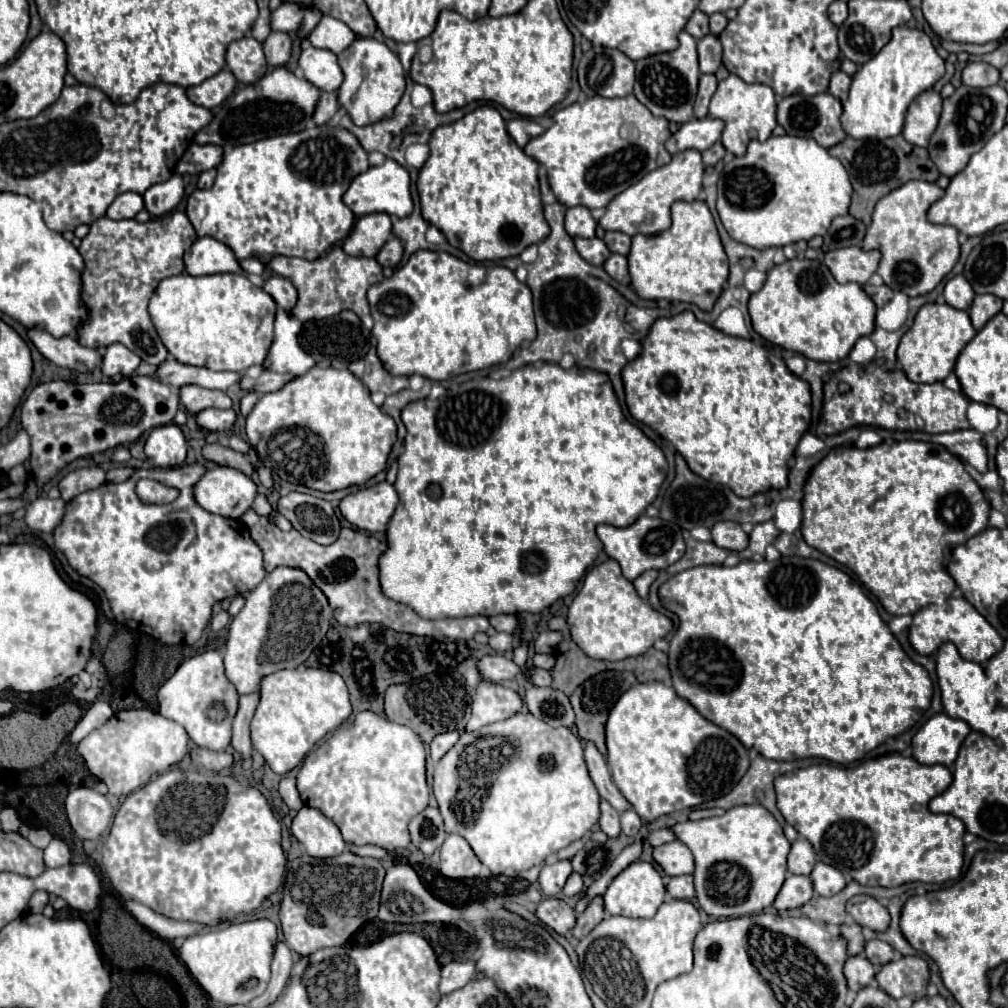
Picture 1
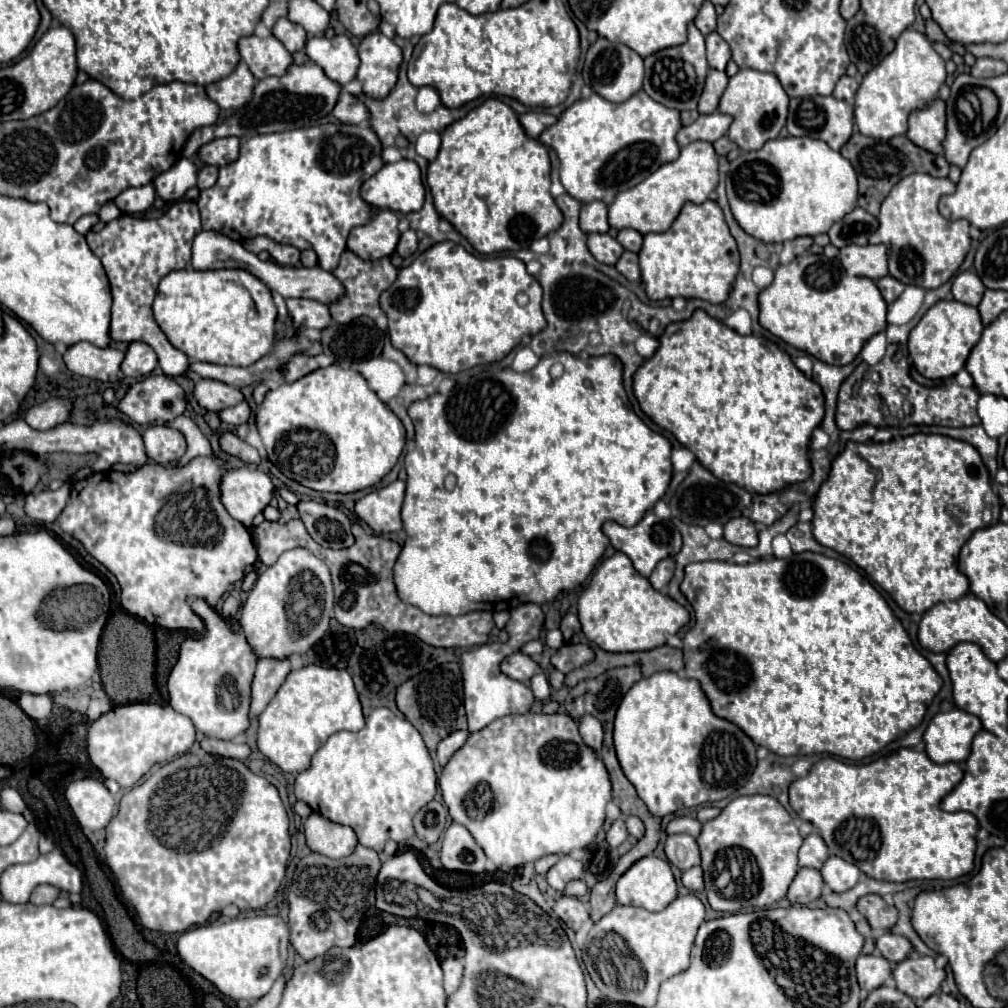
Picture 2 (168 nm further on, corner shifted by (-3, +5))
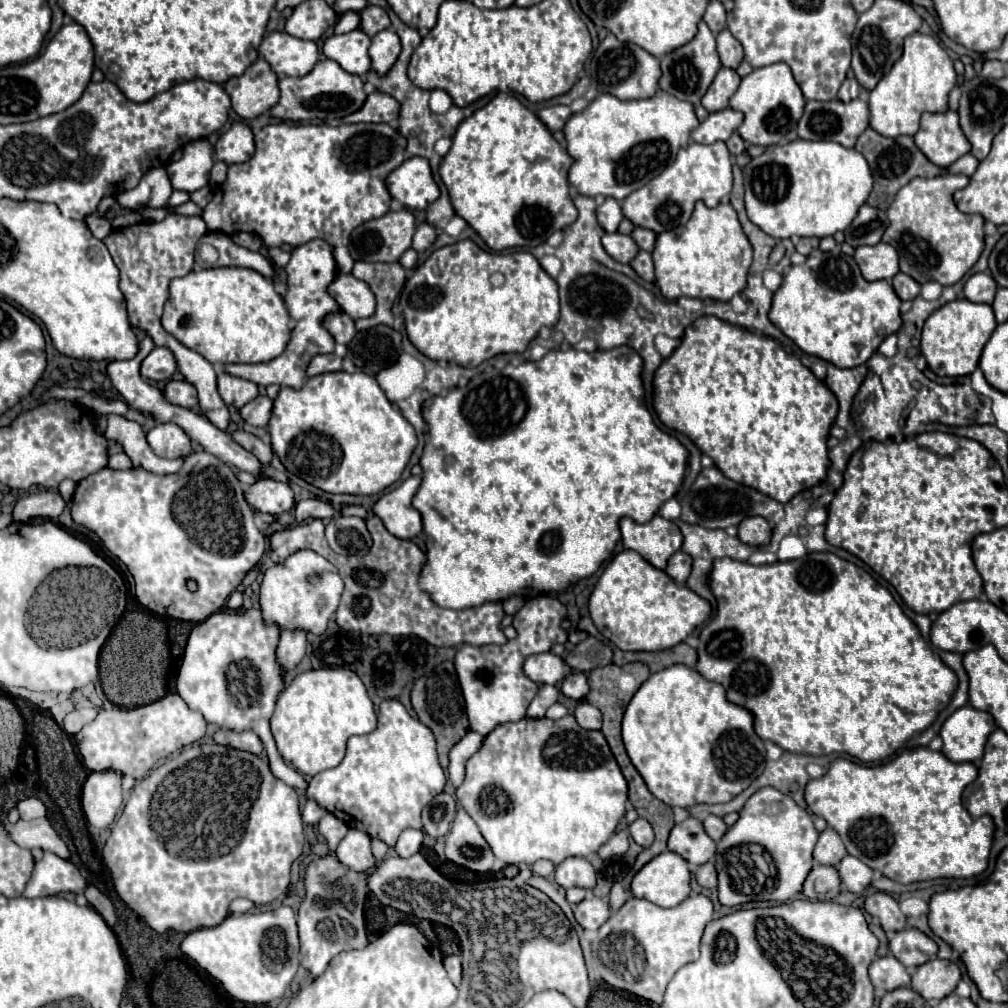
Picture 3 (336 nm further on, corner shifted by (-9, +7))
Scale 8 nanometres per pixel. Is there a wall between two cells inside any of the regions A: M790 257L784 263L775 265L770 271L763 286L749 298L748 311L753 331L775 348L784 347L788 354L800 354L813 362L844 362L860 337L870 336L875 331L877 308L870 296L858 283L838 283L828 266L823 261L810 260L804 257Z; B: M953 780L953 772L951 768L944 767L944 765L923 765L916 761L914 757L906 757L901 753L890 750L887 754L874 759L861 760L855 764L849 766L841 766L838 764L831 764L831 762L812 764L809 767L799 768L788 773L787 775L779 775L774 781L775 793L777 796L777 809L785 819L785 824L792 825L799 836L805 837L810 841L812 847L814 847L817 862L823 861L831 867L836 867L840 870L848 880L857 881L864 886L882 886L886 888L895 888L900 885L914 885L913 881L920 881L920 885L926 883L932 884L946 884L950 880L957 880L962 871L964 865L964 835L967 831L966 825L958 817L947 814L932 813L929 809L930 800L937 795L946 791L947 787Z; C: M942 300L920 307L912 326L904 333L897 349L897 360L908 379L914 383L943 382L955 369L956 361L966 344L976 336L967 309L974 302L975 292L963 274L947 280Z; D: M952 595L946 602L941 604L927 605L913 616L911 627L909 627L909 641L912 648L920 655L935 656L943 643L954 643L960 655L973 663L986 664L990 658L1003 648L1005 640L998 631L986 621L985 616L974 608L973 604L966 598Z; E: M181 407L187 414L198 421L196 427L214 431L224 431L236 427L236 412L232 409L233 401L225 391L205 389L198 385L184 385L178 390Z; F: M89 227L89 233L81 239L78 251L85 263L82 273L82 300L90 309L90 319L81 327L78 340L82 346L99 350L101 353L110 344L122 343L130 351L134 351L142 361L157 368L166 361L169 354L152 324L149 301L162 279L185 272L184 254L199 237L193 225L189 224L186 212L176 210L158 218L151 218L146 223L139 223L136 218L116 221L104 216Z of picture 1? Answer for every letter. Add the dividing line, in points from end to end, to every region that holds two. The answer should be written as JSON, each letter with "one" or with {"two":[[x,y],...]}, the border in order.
{"A":"one","B":"one","C":{"two":[[941,300],[955,308],[966,311]]},"D":"one","E":{"two":[[230,408],[210,407],[201,410],[192,417]]},"F":"one"}

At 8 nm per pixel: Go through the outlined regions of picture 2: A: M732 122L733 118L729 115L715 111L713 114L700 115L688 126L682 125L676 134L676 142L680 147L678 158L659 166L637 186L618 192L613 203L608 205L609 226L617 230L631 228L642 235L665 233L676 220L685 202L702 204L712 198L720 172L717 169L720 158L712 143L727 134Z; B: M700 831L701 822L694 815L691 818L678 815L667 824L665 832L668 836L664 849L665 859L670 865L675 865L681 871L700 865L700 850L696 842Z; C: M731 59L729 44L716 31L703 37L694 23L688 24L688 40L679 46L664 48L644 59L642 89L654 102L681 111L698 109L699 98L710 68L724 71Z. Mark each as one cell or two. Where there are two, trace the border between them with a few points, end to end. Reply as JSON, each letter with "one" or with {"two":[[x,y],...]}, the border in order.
{"A":{"two":[[711,143],[698,140],[691,141],[680,147]]},"B":{"two":[[668,835],[684,832],[695,838]]},"C":{"two":[[705,37],[705,59],[710,67]]}}

